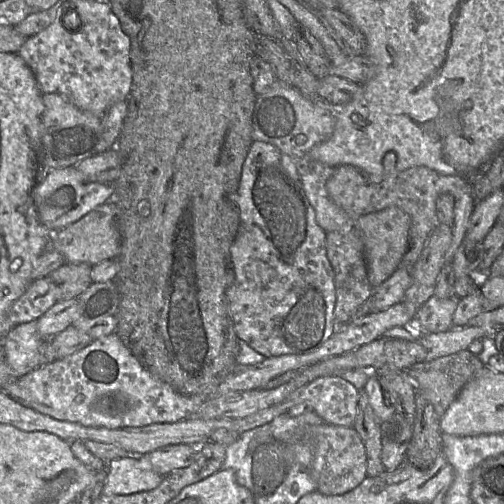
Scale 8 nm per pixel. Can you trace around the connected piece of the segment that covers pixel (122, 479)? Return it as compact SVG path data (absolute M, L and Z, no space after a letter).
M121 457L106 464L107 476L102 495L130 495L150 491L164 476L145 467L139 459Z

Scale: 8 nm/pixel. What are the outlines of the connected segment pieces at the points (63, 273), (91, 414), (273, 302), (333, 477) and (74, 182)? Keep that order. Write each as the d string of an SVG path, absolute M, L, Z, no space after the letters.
M64 262L47 277L57 289L58 301L78 298L92 283L90 278L92 266L87 263Z
M115 332L93 340L85 348L61 360L38 366L6 387L5 393L22 406L56 420L108 429L179 422L198 411L211 398L181 394L155 377L134 357Z
M253 141L242 166L241 177L236 192L236 204L239 212L239 229L230 248L234 268L234 282L227 290L228 309L238 339L246 342L254 351L266 358L283 355L310 354L318 350L336 331L334 309L336 302L334 273L326 254L326 233L318 225L315 211L311 207L299 181L294 181L283 169L281 153L274 145Z
M325 423L315 427L312 468L313 468L313 480L317 483L317 491L323 495L326 495L326 496L342 495L356 488L367 477L367 474L366 474L367 460L366 460L365 447L358 433L352 427L346 428L342 426L335 426L335 425L325 424Z
M75 166L43 171L43 175L33 189L33 199L39 218L51 232L69 226L97 206L110 202L113 198L113 184L87 182Z

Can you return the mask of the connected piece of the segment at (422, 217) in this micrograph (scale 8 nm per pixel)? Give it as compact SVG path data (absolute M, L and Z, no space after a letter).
M388 152L384 155L382 164L384 167L384 177L379 183L370 182L365 175L356 167L351 165L338 165L334 167L334 171L327 180L326 190L329 198L340 207L352 219L356 220L358 217L381 211L387 207L395 206L403 210L410 216L411 225L409 229L409 236L412 230L418 233L420 238L427 238L432 231L440 224L436 213L436 199L443 193L451 194L454 198L460 198L467 192L472 193L472 185L465 178L457 175L441 175L434 170L425 166L415 166L409 169L398 171L395 169L396 154Z

